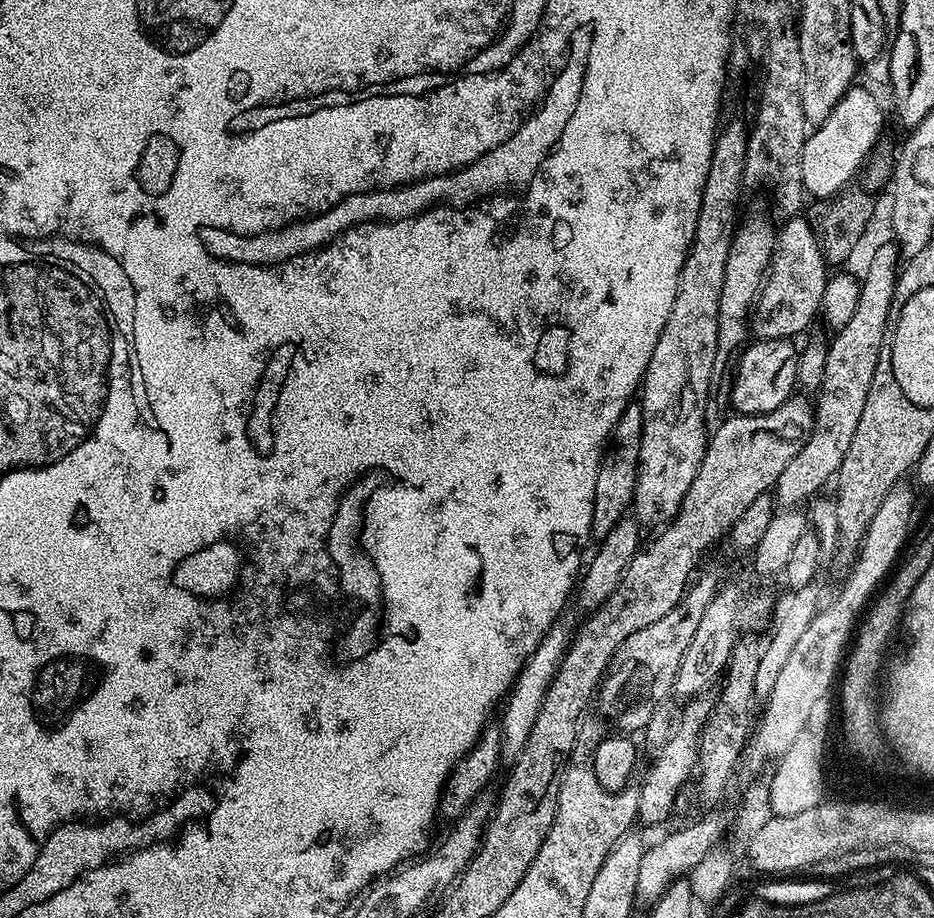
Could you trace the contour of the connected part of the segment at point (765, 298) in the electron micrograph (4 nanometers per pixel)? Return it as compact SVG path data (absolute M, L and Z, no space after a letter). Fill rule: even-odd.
M800 214L789 215L785 219L788 221L779 225L772 262L750 313L751 335L761 340L796 338L799 332L807 333L813 327L812 319L817 319L830 272L813 225L807 224L802 217Z

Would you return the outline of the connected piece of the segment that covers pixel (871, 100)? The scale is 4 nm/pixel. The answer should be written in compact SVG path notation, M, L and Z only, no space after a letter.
M854 86L850 89L838 106L830 110L830 118L807 133L800 159L800 180L809 197L817 196L825 201L836 198L857 179L865 160L876 147L884 126L884 112L879 102L867 92L869 89L864 88Z

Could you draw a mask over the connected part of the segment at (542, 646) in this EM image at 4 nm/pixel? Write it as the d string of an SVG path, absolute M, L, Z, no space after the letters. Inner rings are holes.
M562 614L556 619L554 626L542 638L542 642L534 650L524 664L516 683L506 698L503 705L504 718L501 720L498 728L500 733L500 759L505 765L515 764L516 759L522 754L526 742L530 738L530 730L534 730L534 718L538 718L538 710L542 710L546 690L550 686L557 670L560 669L560 663L564 660L564 655L577 629L578 620L569 614Z

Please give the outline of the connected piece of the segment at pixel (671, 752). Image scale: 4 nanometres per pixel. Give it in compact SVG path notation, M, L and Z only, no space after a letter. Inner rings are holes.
M701 694L689 699L688 704L678 712L678 719L672 729L670 738L661 748L655 749L652 765L648 768L648 773L644 776L644 784L639 785L640 801L638 810L639 819L645 820L648 824L656 824L659 820L664 820L672 812L672 807L676 804L676 795L680 792L680 787L693 779L697 771L697 756L699 754L700 733L707 722L711 712L713 701L707 695Z

